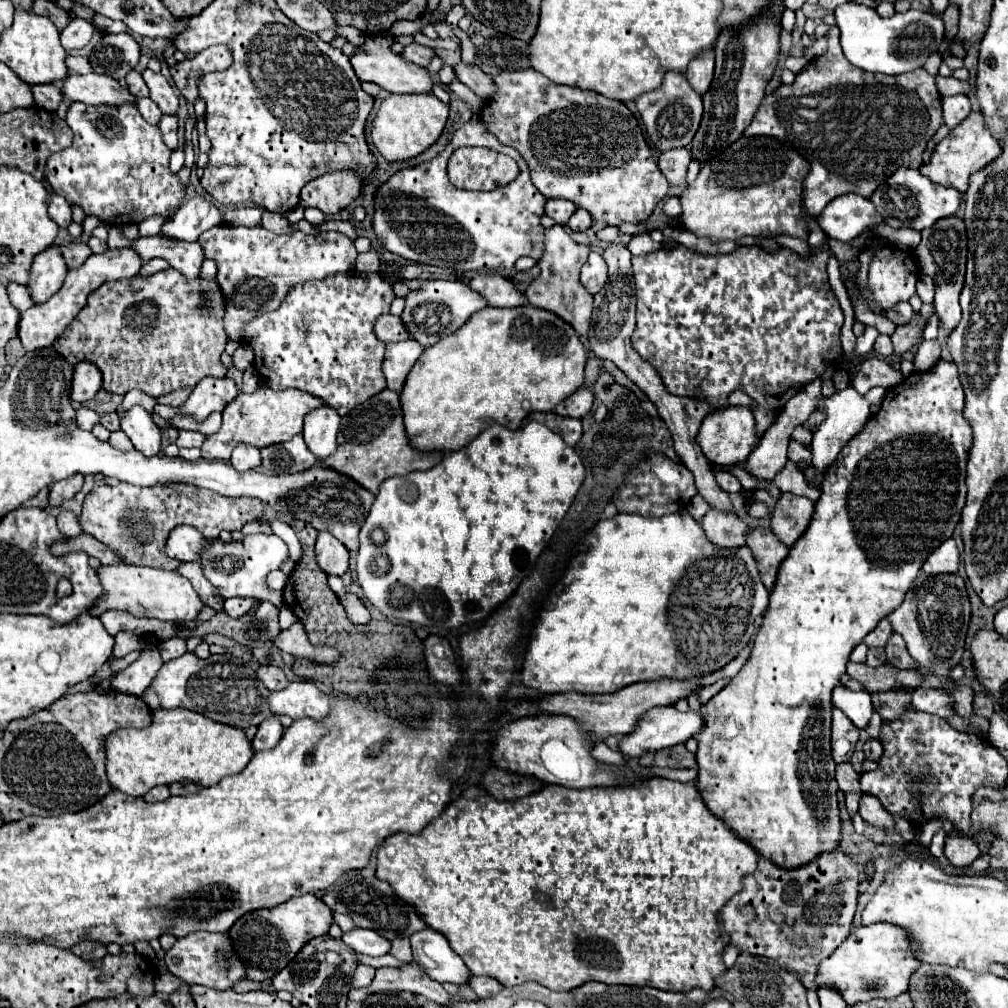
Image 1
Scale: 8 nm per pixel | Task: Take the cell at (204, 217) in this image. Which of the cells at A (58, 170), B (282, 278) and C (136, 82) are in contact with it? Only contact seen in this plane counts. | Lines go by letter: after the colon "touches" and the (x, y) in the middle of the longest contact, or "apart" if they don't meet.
A: touches (176, 209)
B: touches (208, 229)
C: apart

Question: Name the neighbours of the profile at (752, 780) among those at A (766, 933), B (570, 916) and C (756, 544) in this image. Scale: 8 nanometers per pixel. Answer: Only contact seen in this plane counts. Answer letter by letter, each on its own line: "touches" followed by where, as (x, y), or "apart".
A: touches (798, 865)
B: touches (725, 821)
C: touches (779, 568)

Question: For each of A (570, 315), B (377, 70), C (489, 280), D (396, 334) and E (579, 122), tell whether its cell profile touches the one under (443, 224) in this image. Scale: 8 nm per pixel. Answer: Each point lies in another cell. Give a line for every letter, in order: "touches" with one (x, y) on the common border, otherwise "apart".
A: touches (542, 244)
B: apart
C: touches (487, 271)
D: apart
E: touches (517, 151)

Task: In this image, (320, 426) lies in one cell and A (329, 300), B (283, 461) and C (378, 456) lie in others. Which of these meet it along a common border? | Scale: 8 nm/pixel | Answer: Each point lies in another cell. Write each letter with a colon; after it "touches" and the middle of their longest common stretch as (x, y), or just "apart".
A: touches (333, 409)
B: touches (309, 449)
C: touches (336, 441)

